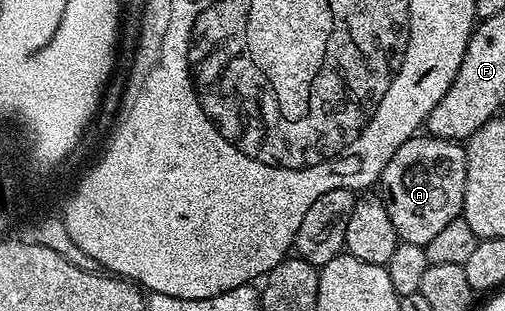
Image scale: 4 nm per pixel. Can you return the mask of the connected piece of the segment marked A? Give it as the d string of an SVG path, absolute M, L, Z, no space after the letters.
M427 133L413 135L397 149L394 157L390 157L386 169L380 174L378 191L386 205L386 213L390 213L390 221L394 221L396 234L403 242L425 247L443 227L450 225L450 221L463 212L467 164L464 147L457 140L439 139Z

